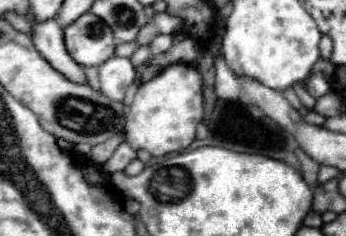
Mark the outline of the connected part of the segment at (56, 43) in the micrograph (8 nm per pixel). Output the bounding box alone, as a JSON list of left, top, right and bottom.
[27,16,87,84]

